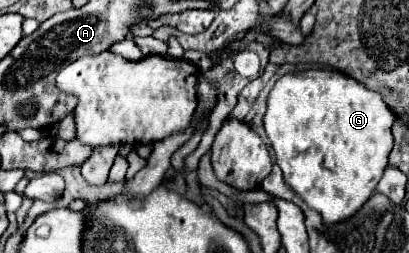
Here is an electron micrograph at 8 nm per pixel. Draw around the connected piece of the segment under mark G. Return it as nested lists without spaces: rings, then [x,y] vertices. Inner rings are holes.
[[[309,69],[283,75],[267,99],[267,113],[263,119],[265,133],[275,151],[275,161],[283,169],[283,181],[309,209],[321,215],[325,225],[353,217],[375,193],[377,181],[381,179],[393,149],[393,121],[393,111],[377,91],[371,91],[353,77],[333,69]]]

